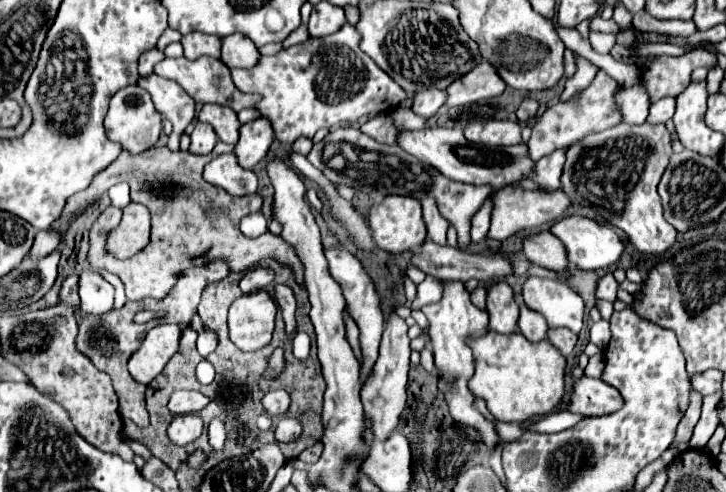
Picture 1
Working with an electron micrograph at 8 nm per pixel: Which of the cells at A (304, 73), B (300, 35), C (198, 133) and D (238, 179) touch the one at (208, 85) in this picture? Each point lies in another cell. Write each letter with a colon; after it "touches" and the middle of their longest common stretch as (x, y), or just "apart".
A: touches (242, 91)
B: apart
C: apart
D: apart

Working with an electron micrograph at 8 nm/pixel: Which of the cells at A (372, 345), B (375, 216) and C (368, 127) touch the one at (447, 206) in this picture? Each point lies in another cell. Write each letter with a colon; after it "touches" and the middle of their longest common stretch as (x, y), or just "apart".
A: apart
B: touches (399, 195)
C: touches (373, 138)

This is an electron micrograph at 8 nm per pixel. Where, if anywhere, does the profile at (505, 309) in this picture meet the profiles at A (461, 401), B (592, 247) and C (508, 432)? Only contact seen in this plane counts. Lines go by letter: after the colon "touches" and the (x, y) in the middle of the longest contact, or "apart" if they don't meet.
A: touches (488, 319)
B: apart
C: apart

